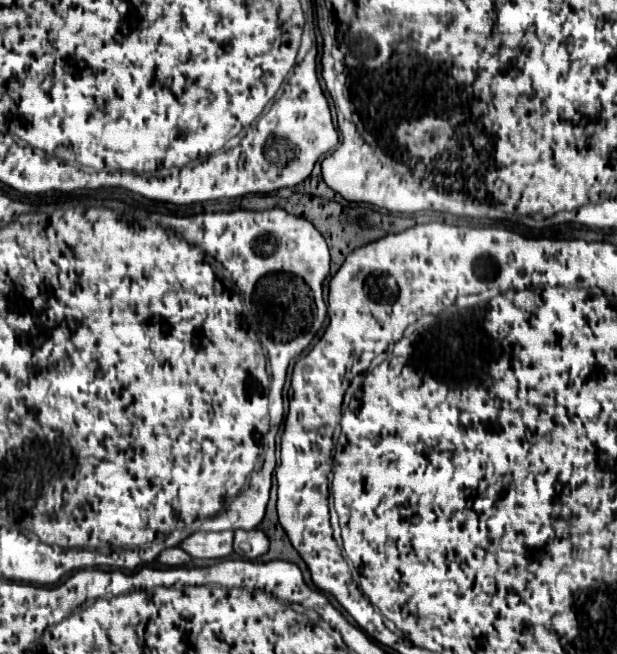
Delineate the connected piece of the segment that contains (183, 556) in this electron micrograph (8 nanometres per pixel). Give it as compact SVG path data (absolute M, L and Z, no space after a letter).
M168 548L158 558L158 562L164 566L182 566L182 564L188 564L190 560L192 558L186 552L182 552L182 548Z

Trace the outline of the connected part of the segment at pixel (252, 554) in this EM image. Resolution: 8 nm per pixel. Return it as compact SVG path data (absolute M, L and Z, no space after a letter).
M258 528L248 530L248 532L244 532L244 530L234 532L234 554L242 556L242 558L256 560L262 554L266 554L268 548L270 548L270 540Z

